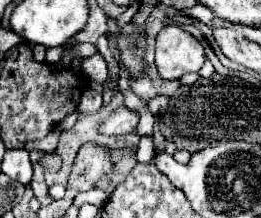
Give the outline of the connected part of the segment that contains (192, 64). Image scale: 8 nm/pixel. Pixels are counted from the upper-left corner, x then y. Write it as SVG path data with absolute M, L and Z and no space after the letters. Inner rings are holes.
M165 26L157 34L155 64L163 80L177 80L187 72L199 72L203 62L203 44L181 26Z

